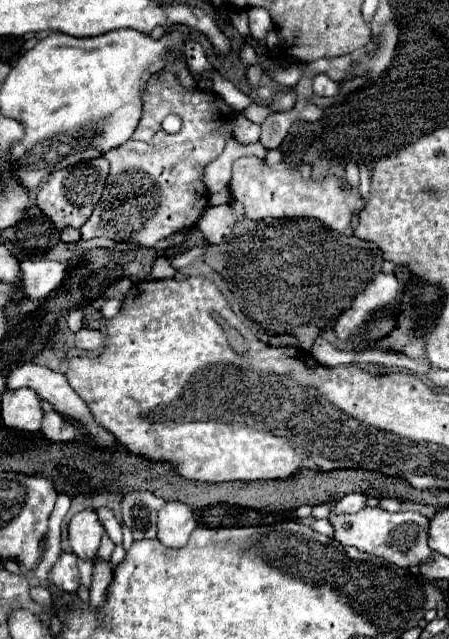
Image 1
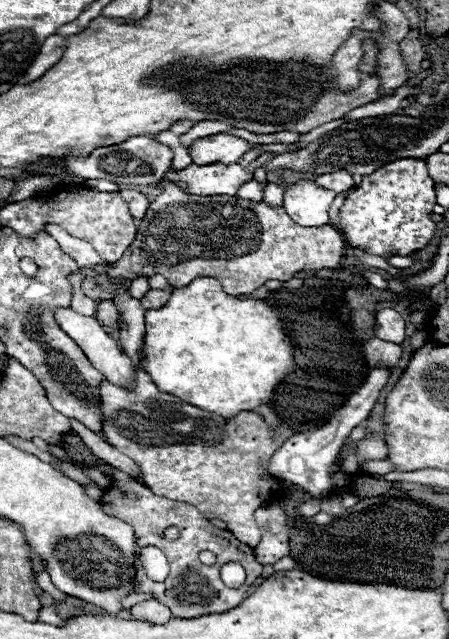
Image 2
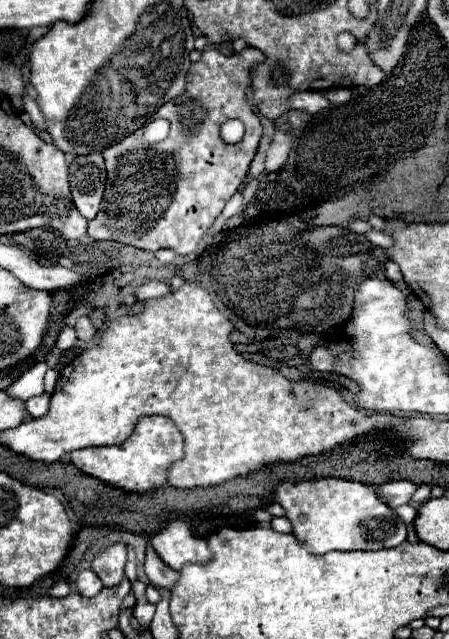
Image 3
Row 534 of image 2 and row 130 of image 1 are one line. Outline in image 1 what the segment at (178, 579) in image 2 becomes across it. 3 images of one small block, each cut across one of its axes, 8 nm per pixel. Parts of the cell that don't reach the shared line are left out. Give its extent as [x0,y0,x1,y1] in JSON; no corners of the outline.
[80,70,236,248]

